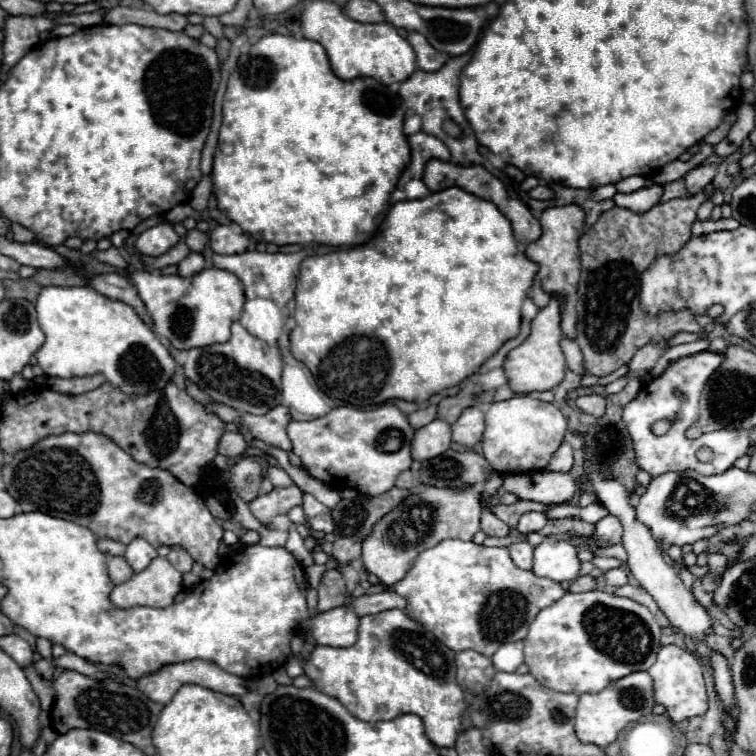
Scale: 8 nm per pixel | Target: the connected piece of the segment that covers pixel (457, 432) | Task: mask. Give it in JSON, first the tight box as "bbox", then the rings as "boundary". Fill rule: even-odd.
{"bbox":[451,406,485,448],"boundary":[[[469,406],[463,410],[463,414],[459,416],[459,420],[451,426],[453,430],[453,442],[465,446],[465,448],[473,448],[485,430],[483,424],[483,410],[477,406]]]}

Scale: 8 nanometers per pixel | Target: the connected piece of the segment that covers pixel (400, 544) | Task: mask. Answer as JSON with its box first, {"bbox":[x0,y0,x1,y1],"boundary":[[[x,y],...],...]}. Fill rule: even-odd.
{"bbox":[363,486,481,586],"boundary":[[[421,486],[413,490],[403,502],[387,512],[371,530],[371,534],[363,540],[363,566],[369,574],[375,574],[385,586],[393,586],[399,582],[409,564],[417,554],[427,548],[437,546],[445,538],[471,540],[479,532],[481,518],[481,492],[477,486],[457,488],[437,488],[437,486]]]}

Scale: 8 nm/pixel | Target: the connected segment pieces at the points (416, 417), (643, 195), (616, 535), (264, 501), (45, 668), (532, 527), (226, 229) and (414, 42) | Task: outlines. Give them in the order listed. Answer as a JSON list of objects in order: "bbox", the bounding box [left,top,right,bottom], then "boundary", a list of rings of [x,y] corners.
[{"bbox":[409,406,435,430],"boundary":[[[427,406],[427,408],[421,408],[413,414],[409,414],[409,424],[417,430],[417,428],[423,428],[425,424],[433,422],[435,420],[435,406]]]},{"bbox":[613,184,663,212],"boundary":[[[653,184],[653,186],[647,186],[647,188],[635,190],[631,194],[617,192],[613,196],[613,202],[617,206],[629,208],[633,212],[647,212],[649,208],[653,208],[655,204],[661,202],[661,196],[663,196],[663,186]]]},{"bbox":[593,516,621,546],"boundary":[[[605,516],[603,520],[599,520],[595,524],[595,530],[593,530],[593,542],[597,546],[613,546],[617,542],[621,542],[621,524],[619,520],[615,520],[615,516]]]},{"bbox":[249,486,303,524],"boundary":[[[297,486],[289,488],[273,488],[267,496],[257,496],[253,502],[249,502],[249,508],[253,516],[267,524],[277,514],[287,514],[289,508],[303,504],[303,492]]]},{"bbox":[35,658,53,680],"boundary":[[[41,658],[39,662],[35,662],[35,670],[37,670],[37,674],[39,676],[43,676],[45,680],[53,680],[53,664],[51,664],[51,660],[45,660],[45,658]]]},{"bbox":[517,512,547,534],"boundary":[[[527,512],[521,516],[519,524],[517,524],[517,530],[521,534],[529,534],[529,532],[539,532],[543,530],[547,524],[547,518],[541,514],[541,512]]]},{"bbox":[209,226,249,254],"boundary":[[[217,226],[209,232],[209,246],[217,254],[241,254],[249,246],[249,238],[231,226]]]},{"bbox":[407,32,449,72],"boundary":[[[409,32],[407,40],[409,40],[409,44],[411,44],[413,50],[415,50],[417,66],[419,66],[421,70],[425,70],[425,72],[439,70],[439,68],[449,60],[449,56],[447,56],[445,52],[435,50],[435,48],[427,42],[427,38],[425,38],[423,34],[419,34],[419,32]]]}]

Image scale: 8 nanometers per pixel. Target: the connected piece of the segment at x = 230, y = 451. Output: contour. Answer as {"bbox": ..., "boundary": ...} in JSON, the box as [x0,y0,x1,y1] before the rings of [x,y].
{"bbox":[217,432,247,456],"boundary":[[[225,432],[221,438],[219,438],[219,444],[217,444],[217,452],[223,454],[223,456],[235,456],[235,454],[243,454],[247,448],[245,444],[245,438],[237,432]]]}

